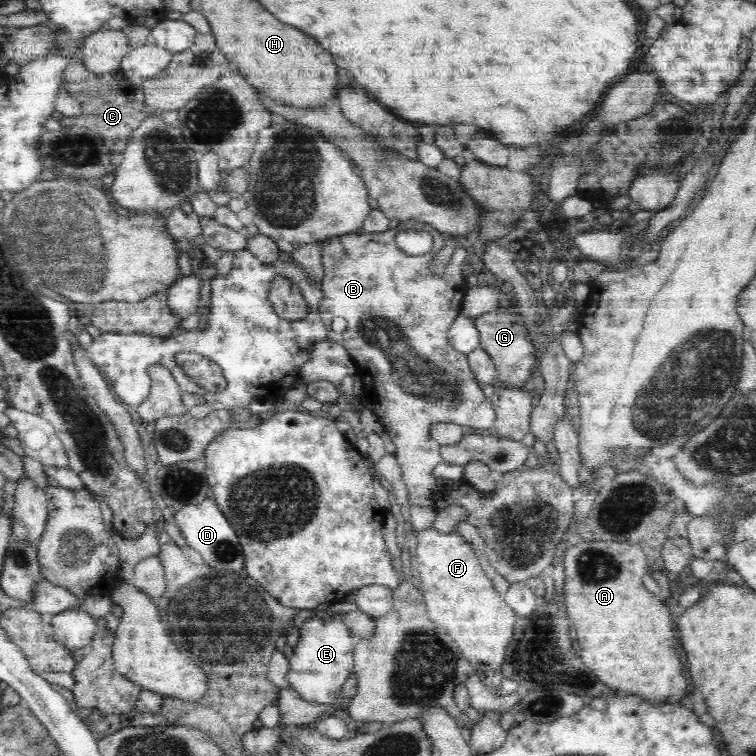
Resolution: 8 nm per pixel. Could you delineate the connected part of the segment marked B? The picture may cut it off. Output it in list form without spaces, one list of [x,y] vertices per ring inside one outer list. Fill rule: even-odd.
[[[412,220],[399,223],[396,229],[384,232],[346,233],[321,242],[325,278],[321,284],[323,299],[317,310],[324,327],[327,328],[327,339],[341,344],[349,352],[350,358],[357,365],[355,375],[360,377],[368,388],[374,388],[376,396],[380,396],[368,398],[364,406],[374,413],[398,448],[394,455],[401,466],[401,479],[407,488],[406,504],[432,509],[432,494],[437,488],[436,477],[432,472],[443,462],[443,458],[442,445],[431,436],[431,427],[437,423],[454,423],[470,428],[488,429],[495,421],[495,410],[490,399],[484,395],[476,375],[472,375],[467,356],[454,350],[448,340],[449,329],[461,312],[462,298],[469,292],[466,279],[462,278],[462,266],[468,258],[467,252],[462,247],[456,248],[448,271],[442,277],[436,277],[430,271],[430,263],[446,246],[446,238],[433,226]],[[408,228],[425,230],[431,234],[432,250],[427,254],[409,256],[398,249],[396,235]],[[334,318],[344,318],[346,330],[332,330]]]

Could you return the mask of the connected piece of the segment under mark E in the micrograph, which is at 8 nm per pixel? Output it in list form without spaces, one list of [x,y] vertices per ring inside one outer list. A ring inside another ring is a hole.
[[[338,613],[328,618],[314,616],[304,622],[299,631],[300,639],[288,658],[290,668],[287,679],[290,689],[308,702],[334,704],[341,700],[342,687],[353,672],[353,650],[357,640]]]

